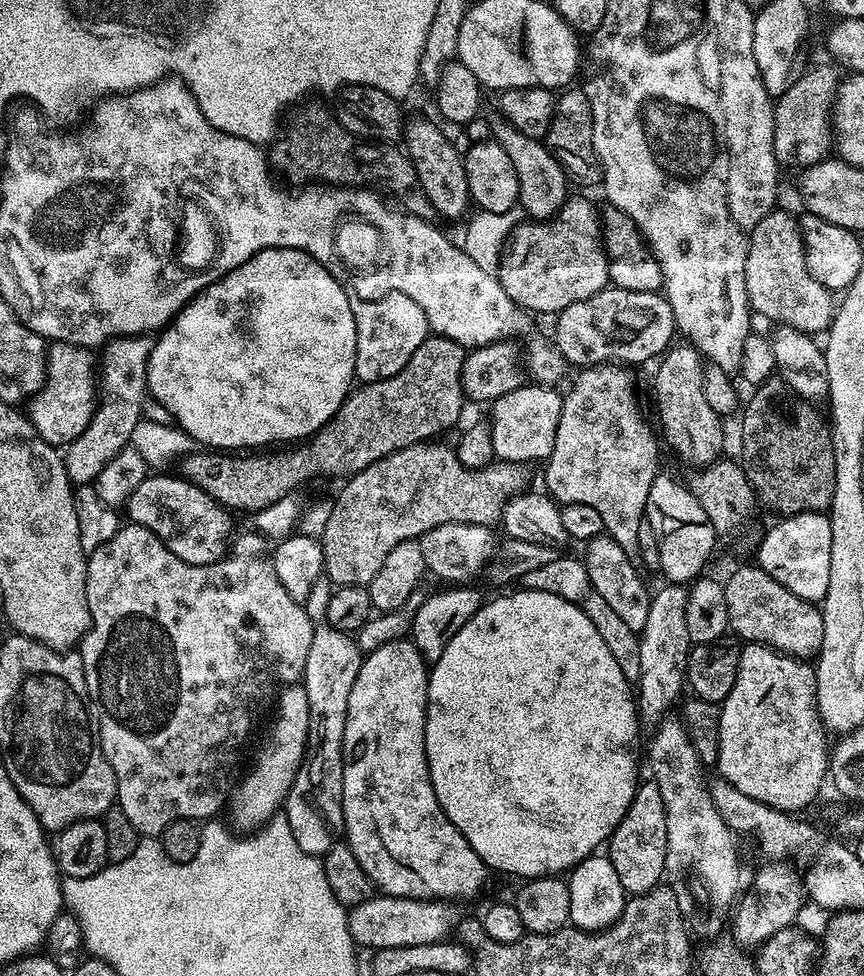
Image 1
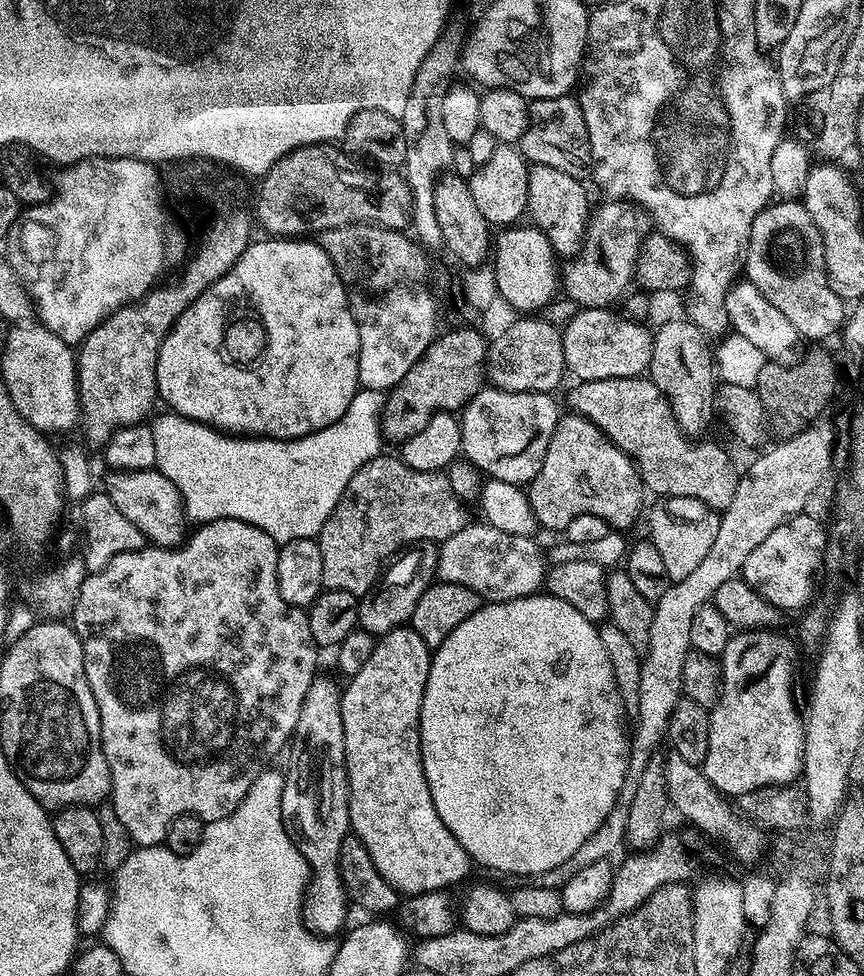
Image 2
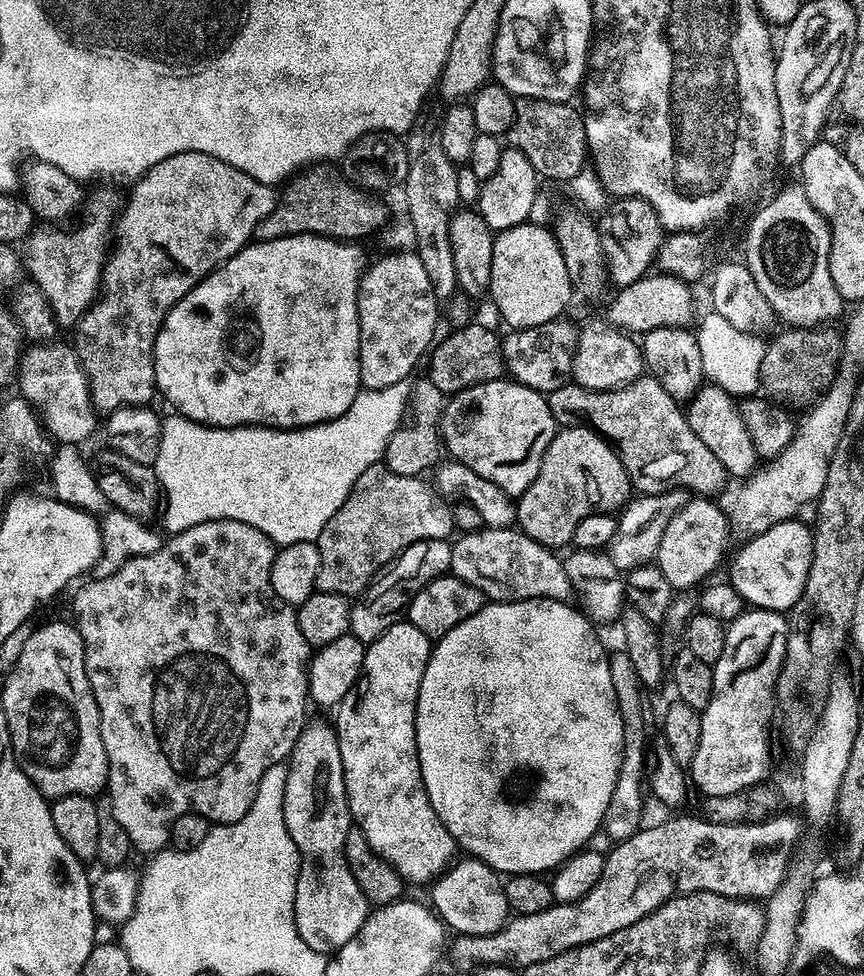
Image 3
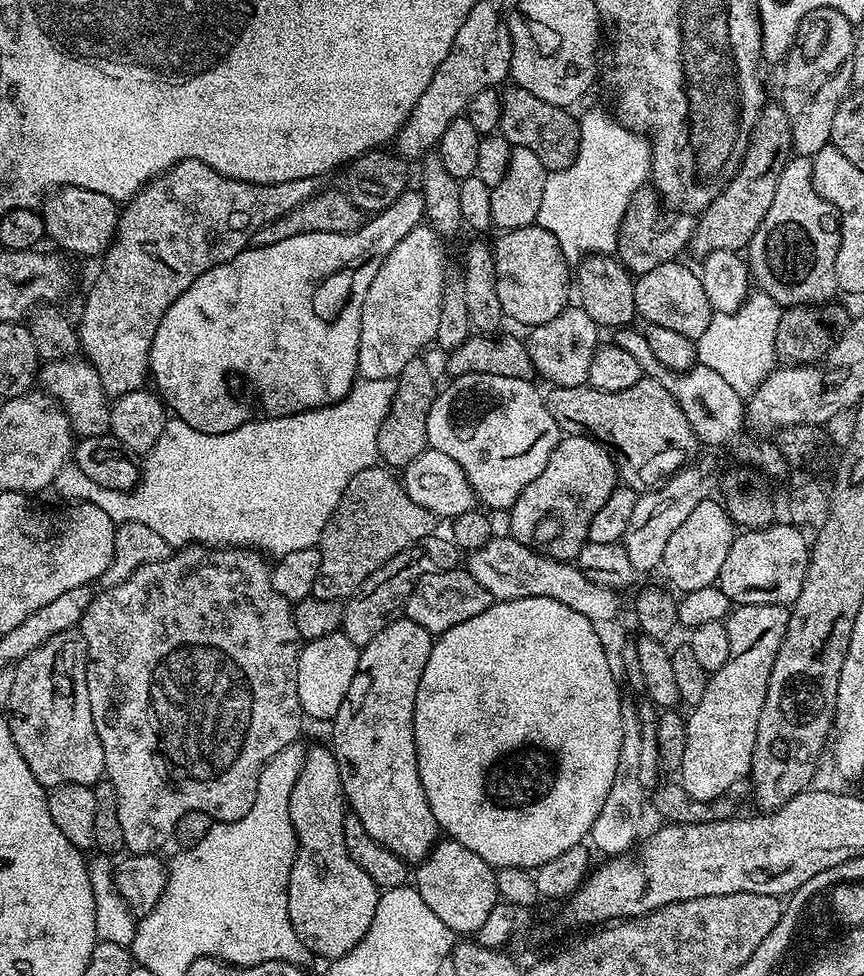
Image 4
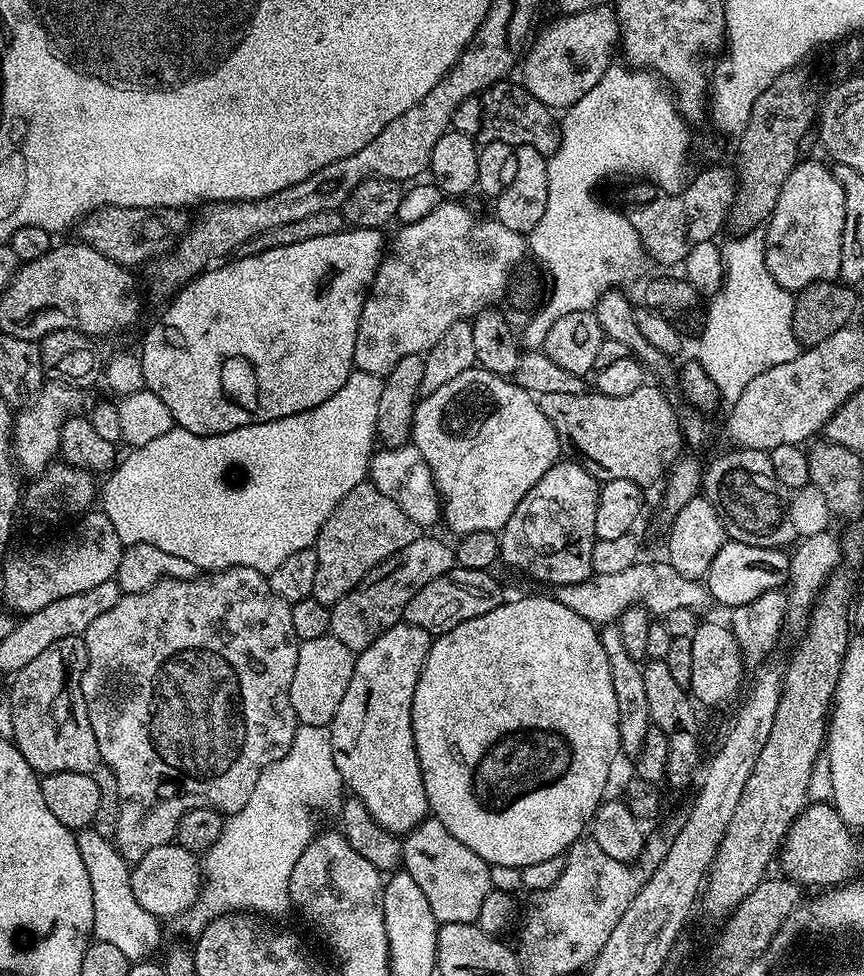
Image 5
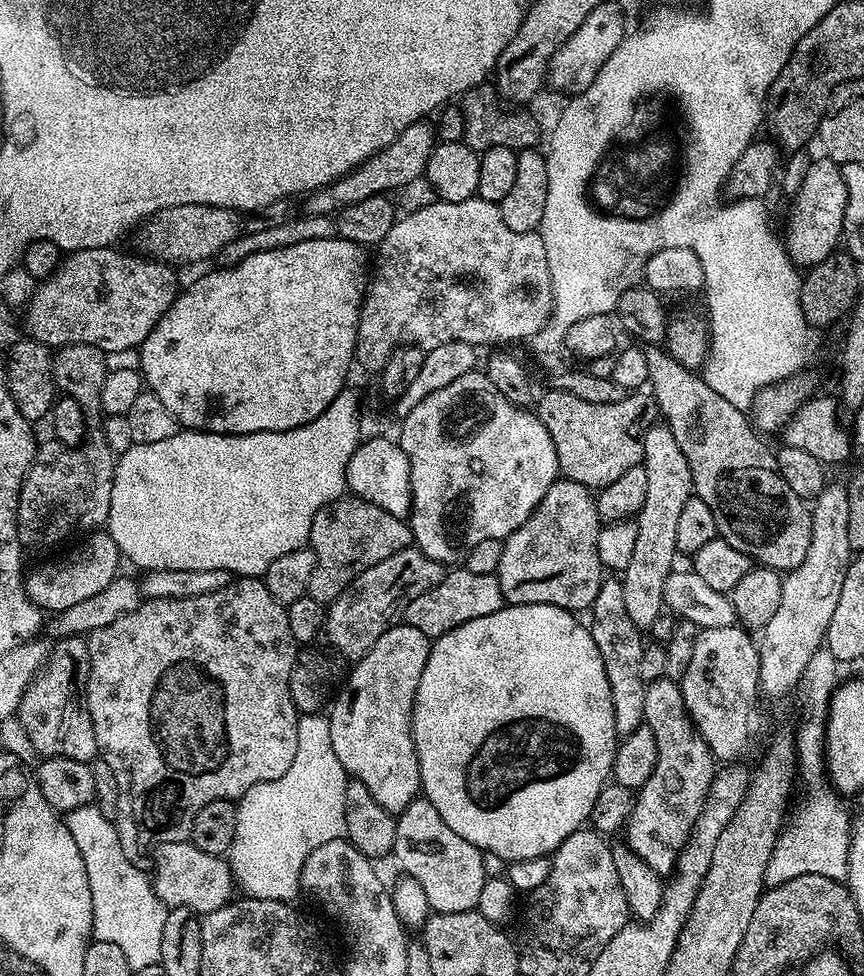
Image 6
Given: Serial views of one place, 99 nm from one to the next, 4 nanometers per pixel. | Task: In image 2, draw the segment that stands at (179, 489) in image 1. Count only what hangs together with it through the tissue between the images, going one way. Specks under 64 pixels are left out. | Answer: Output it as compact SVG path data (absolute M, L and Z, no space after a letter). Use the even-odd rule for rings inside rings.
M158 470L147 472L113 472L107 473L102 484L103 491L107 492L110 502L118 506L118 511L127 520L134 522L138 530L142 530L145 541L151 542L158 548L178 548L186 539L184 524L186 513L182 507L180 492Z

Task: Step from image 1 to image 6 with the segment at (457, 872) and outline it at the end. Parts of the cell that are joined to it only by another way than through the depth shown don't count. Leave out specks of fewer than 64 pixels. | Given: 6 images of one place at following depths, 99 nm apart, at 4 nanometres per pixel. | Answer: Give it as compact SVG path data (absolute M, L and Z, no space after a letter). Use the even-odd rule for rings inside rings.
M403 622L393 624L366 655L355 661L348 685L336 701L331 701L332 712L327 713L330 742L338 762L393 814L403 812L422 792L420 763L412 741L412 707L422 670L426 670L429 647L430 638L422 630Z

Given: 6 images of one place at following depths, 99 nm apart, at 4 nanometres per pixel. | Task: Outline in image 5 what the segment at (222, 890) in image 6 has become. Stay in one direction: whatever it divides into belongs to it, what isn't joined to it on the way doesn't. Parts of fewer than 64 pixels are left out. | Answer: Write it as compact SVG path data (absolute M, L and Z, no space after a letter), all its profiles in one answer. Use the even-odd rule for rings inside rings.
M163 844L135 861L131 867L131 889L142 908L159 920L183 915L199 900L203 888L203 869L199 857L179 844Z

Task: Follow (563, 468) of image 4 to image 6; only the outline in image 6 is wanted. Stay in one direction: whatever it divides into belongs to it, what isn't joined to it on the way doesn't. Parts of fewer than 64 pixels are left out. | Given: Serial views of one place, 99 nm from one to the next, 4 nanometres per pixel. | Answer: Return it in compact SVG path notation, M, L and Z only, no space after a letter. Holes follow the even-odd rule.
M558 478L546 490L542 502L526 518L518 530L514 530L502 541L504 549L496 564L494 575L502 586L502 594L508 604L545 604L558 606L567 612L580 614L591 609L594 598L598 598L601 580L606 569L598 558L598 534L602 521L596 509L596 497L586 486L573 480Z

